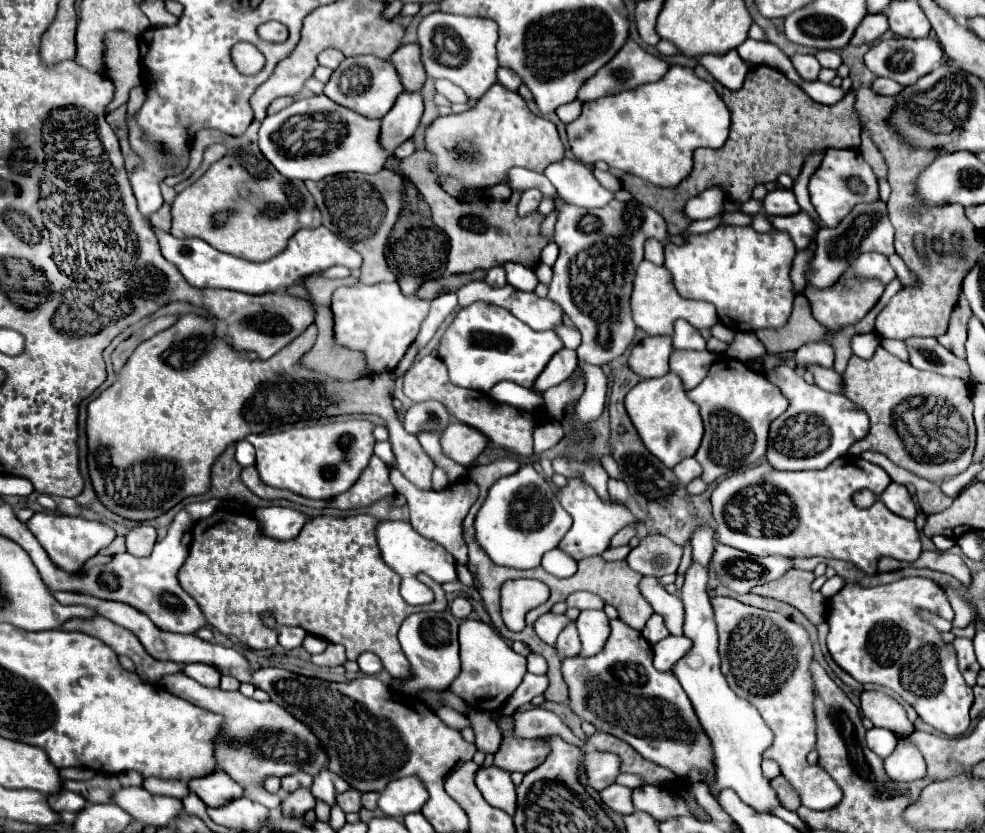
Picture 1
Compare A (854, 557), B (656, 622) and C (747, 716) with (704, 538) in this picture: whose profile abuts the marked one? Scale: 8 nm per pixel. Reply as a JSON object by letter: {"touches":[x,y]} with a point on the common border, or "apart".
{"A":{"touches":[714,534]},"B":"apart","C":{"touches":[699,563]}}

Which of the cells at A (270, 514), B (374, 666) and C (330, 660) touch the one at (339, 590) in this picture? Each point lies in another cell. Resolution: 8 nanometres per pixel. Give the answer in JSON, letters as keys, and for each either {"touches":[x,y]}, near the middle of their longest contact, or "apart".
{"A":{"touches":[272,536]},"B":{"touches":[375,654]},"C":{"touches":[342,645]}}

